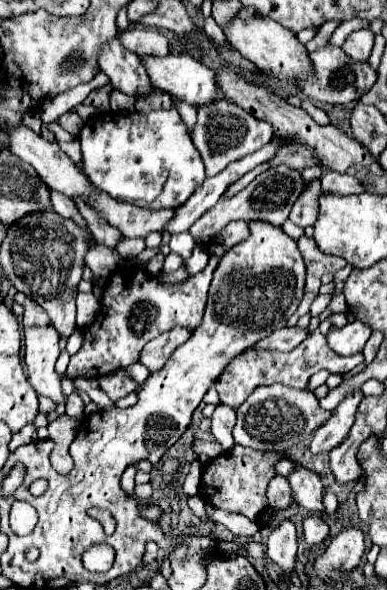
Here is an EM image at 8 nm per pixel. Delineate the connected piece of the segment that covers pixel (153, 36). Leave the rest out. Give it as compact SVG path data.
M130 27L126 31L120 31L118 39L128 51L132 51L136 55L158 55L158 57L164 57L164 55L170 53L170 41L158 29Z

